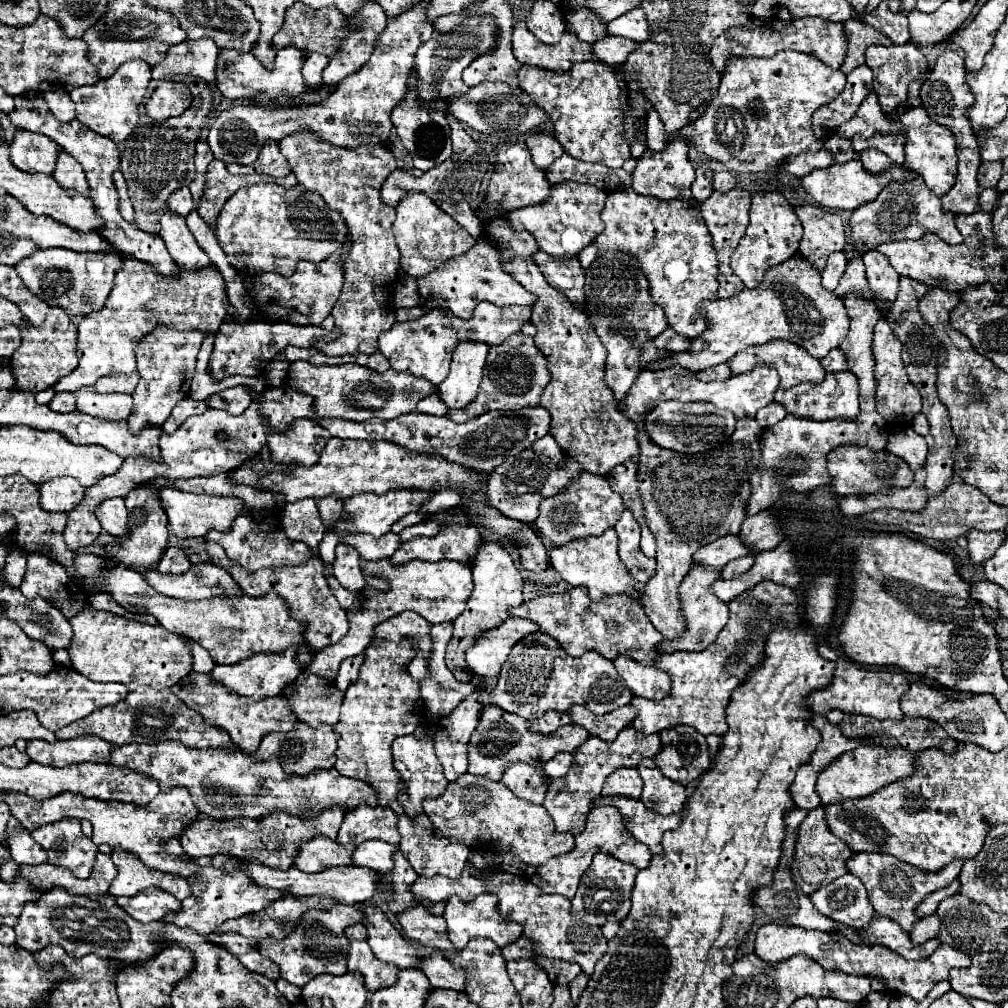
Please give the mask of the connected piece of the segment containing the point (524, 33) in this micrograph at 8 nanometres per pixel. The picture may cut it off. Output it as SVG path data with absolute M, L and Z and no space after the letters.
M523 21L515 23L513 29L513 53L521 65L535 65L555 73L565 73L579 61L599 61L589 43L581 43L569 33L563 35L559 45L539 43Z

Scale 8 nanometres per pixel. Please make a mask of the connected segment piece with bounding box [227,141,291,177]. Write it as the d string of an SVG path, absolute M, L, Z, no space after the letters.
M265 141L263 151L259 153L257 161L251 165L243 165L239 163L227 164L227 170L231 174L247 175L247 173L264 173L271 177L285 177L291 173L291 167L287 163L287 159L283 157L283 153L279 151L279 143L277 141Z

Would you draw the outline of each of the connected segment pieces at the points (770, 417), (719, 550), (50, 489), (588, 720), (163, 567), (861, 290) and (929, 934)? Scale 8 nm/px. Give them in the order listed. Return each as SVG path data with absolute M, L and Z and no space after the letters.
M773 401L771 405L763 407L763 409L757 413L755 419L759 421L761 427L771 427L771 425L777 425L785 415L787 415L787 411L785 411L783 407L779 407L779 405Z
M727 535L727 537L719 537L711 545L705 545L703 549L699 549L699 553L695 553L695 563L723 569L729 561L743 557L743 555L751 555L751 547L745 545L741 541L741 537Z
M59 477L39 487L39 503L47 511L73 511L85 499L85 487L79 485L73 477Z
M633 705L619 707L615 713L609 713L607 717L595 717L589 709L571 709L571 717L575 717L575 723L585 727L591 735L603 739L603 741L615 741L617 733L625 729L637 715L637 709Z
M175 547L167 549L157 563L159 573L171 573L171 575L181 575L181 573L189 571L189 567L191 567L191 563L189 563L187 555Z
M853 257L847 263L847 269L837 285L837 289L833 291L839 299L845 299L849 293L859 293L863 299L875 303L875 293L869 289L867 277L865 277L865 265L861 261L861 257Z
M937 915L923 917L923 919L919 919L919 923L917 923L917 925L913 925L913 929L911 929L909 937L911 937L911 941L913 941L915 945L921 945L921 943L925 943L925 941L933 939L933 937L937 935L937 931L939 931L939 929L941 929L941 921L939 921L939 917L937 917Z

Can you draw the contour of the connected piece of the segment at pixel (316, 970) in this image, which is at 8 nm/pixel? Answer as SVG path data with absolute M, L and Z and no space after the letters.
M335 905L335 909L329 909L327 913L319 913L319 909L313 909L295 925L293 933L283 939L283 941L273 941L273 939L263 939L259 941L259 953L263 957L275 961L281 967L281 977L297 987L307 985L313 977L321 973L331 973L331 975L343 975L347 973L347 949L349 941L343 937L343 929L347 925L359 923L361 913L355 909L355 905Z

